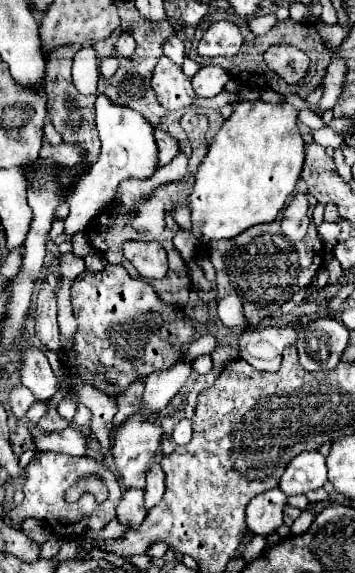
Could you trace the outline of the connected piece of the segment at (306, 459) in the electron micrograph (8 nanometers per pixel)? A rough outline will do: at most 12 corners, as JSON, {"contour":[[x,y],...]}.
{"contour":[[320,452],[298,454],[280,480],[286,496],[306,494],[326,482]]}

